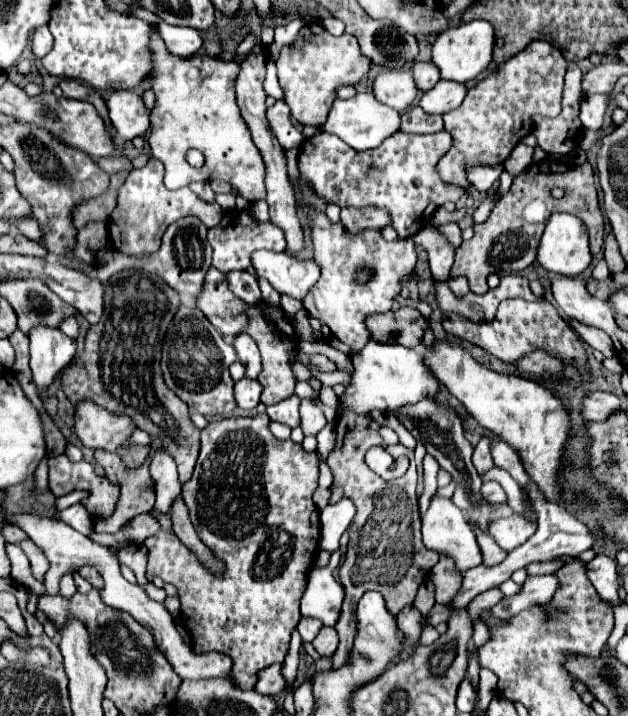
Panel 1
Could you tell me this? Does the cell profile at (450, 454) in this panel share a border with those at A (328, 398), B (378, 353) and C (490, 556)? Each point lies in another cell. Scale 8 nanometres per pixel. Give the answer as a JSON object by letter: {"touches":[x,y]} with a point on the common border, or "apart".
{"A":"apart","B":{"touches":[419,401]},"C":{"touches":[482,531]}}

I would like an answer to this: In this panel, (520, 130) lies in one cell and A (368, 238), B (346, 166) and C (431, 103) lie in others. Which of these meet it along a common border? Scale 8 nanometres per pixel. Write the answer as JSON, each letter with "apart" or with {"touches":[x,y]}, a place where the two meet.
{"A":"apart","B":{"touches":[438,162]},"C":{"touches":[458,106]}}

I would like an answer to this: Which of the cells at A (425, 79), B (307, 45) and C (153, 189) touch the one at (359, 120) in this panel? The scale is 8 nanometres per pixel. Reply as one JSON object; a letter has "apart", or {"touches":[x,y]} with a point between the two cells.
{"A":"apart","B":{"touches":[327,114]},"C":"apart"}

